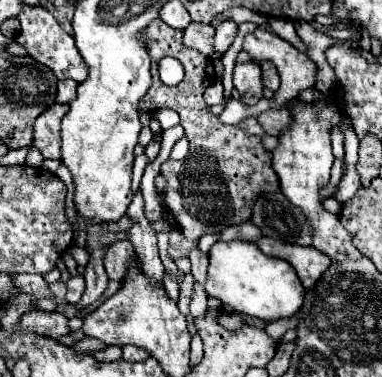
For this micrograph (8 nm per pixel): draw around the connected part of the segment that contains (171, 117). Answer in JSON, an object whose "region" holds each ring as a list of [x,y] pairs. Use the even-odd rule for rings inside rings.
{"region":[[[159,109],[154,112],[154,116],[158,119],[162,130],[169,129],[180,123],[180,117],[178,113],[172,109]]]}

